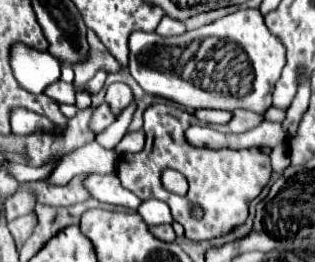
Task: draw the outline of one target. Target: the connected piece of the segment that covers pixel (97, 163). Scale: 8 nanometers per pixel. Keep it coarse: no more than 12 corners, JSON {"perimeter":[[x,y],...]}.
{"perimeter":[[96,141],[64,155],[48,181],[114,173],[116,153]]}

